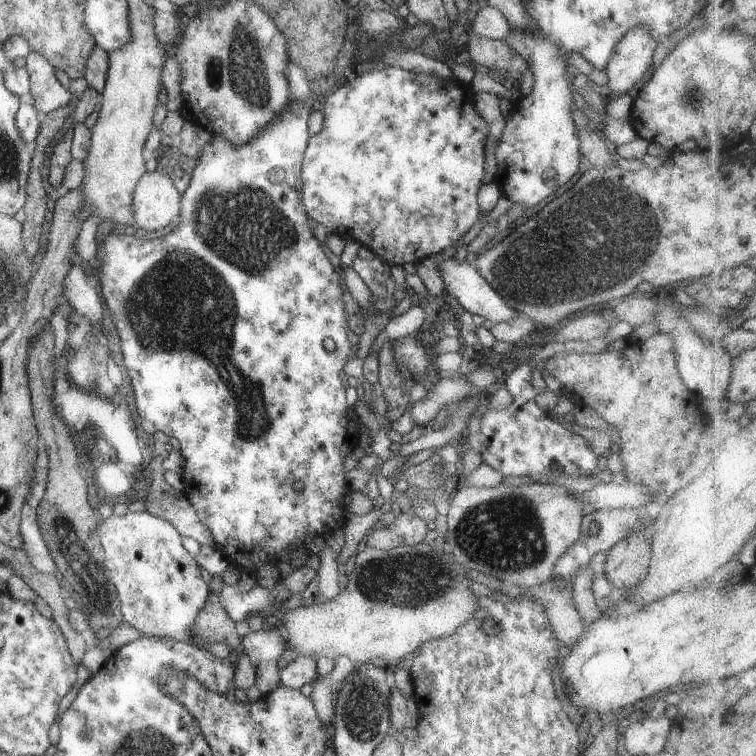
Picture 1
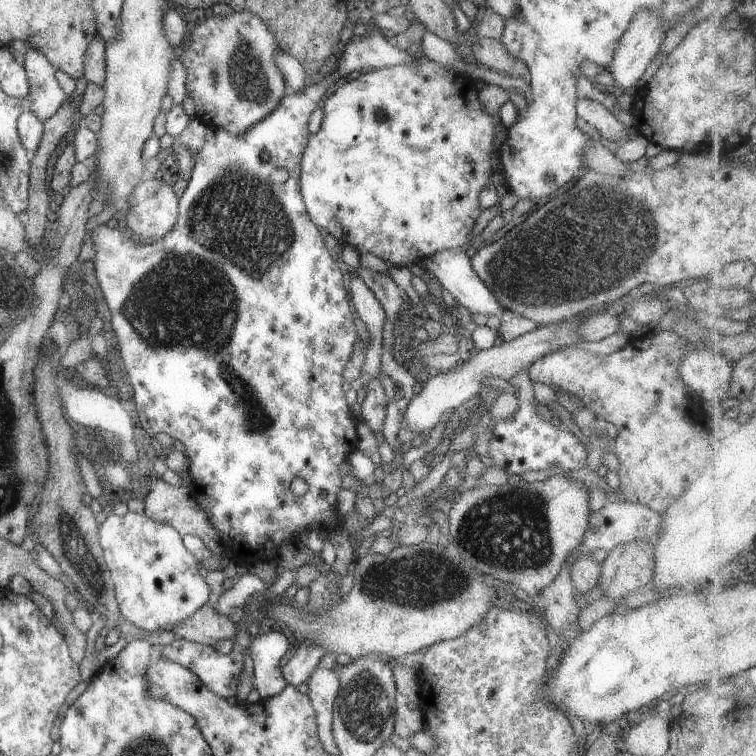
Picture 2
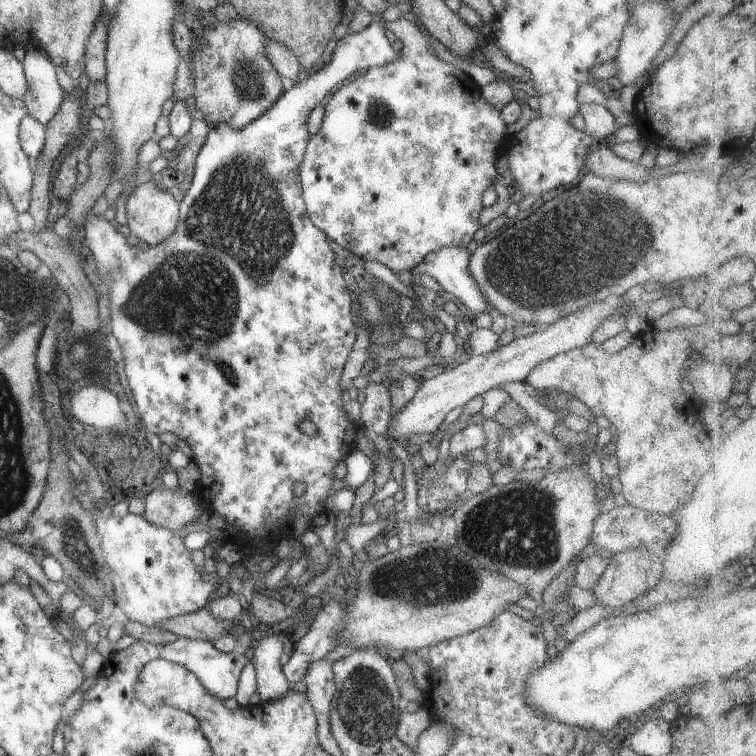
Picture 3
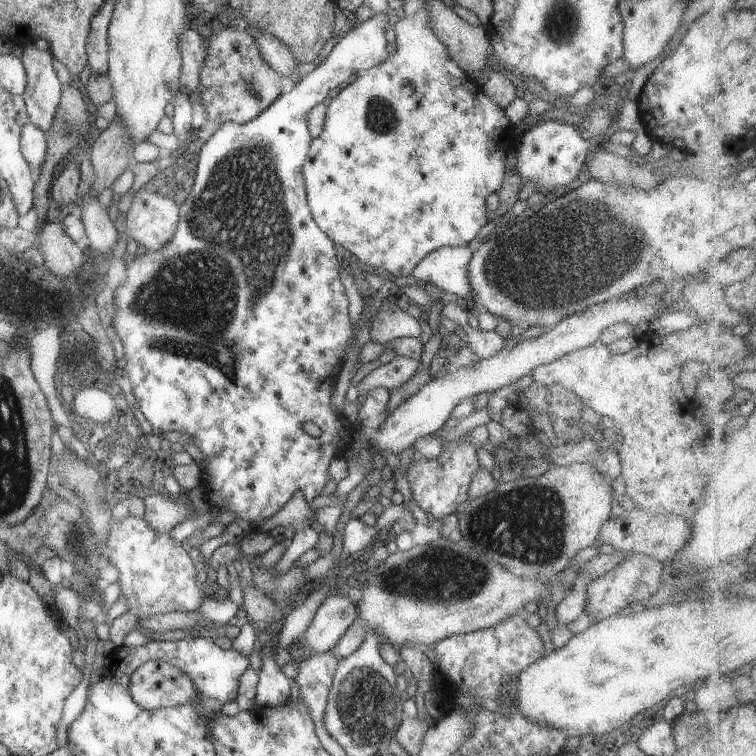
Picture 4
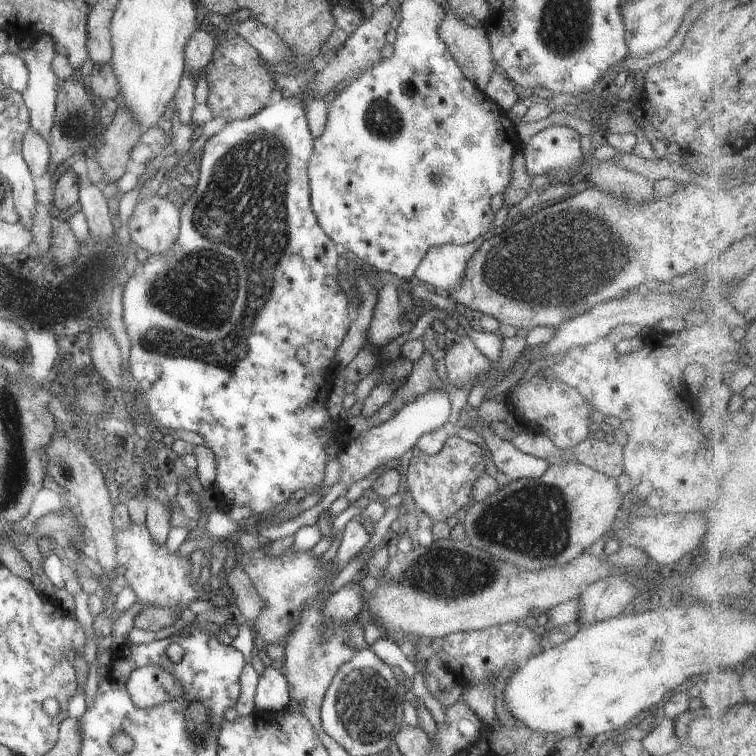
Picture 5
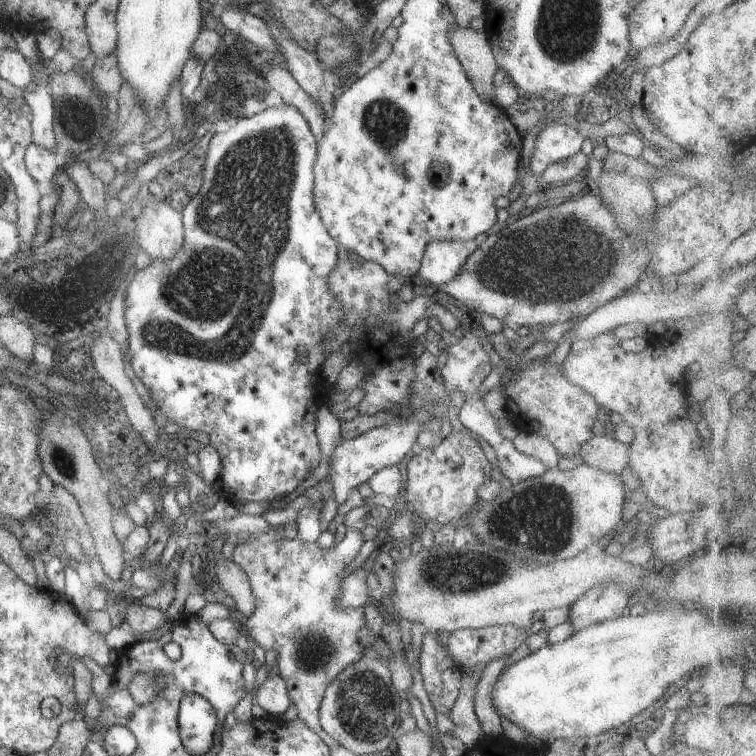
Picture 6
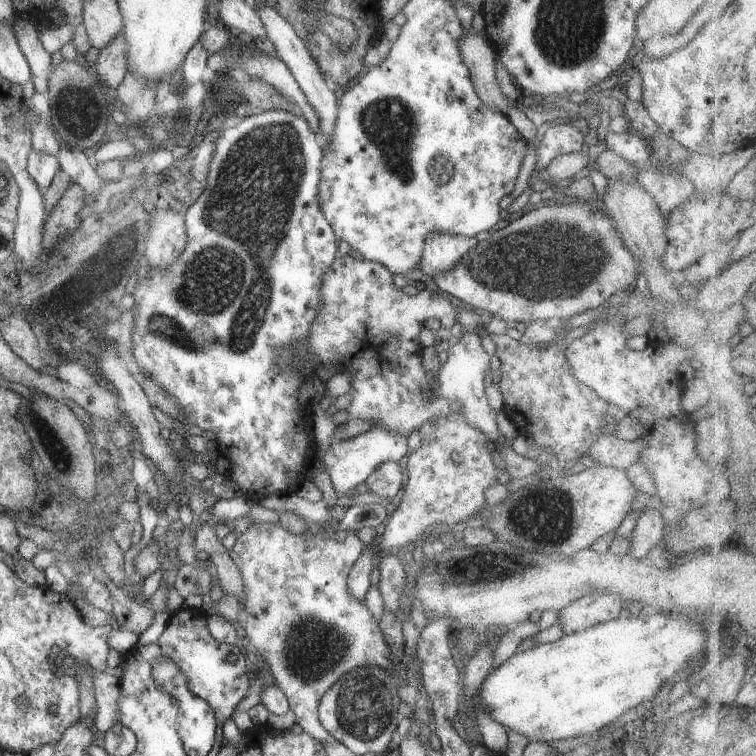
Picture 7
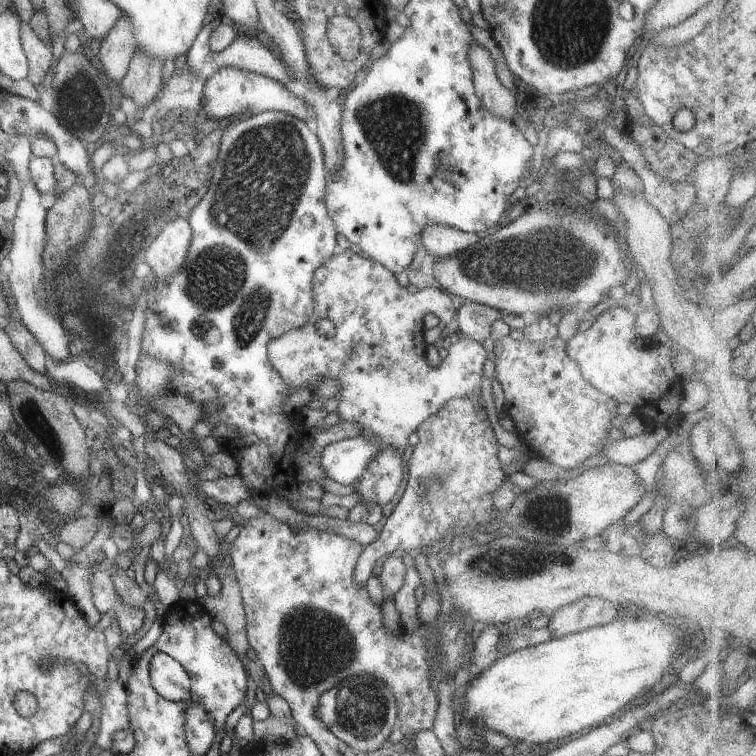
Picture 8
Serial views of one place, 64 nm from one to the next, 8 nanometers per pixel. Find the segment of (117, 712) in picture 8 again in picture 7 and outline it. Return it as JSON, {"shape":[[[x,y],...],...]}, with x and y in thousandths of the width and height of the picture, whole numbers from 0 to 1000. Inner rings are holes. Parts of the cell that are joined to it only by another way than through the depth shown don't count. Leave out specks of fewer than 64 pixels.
{"shape":[[[118,888],[124,907],[124,925],[127,926],[127,948],[122,964],[124,972],[120,985],[134,987],[136,968],[142,968],[156,952],[153,946],[153,929],[159,917],[157,897],[144,889]]]}

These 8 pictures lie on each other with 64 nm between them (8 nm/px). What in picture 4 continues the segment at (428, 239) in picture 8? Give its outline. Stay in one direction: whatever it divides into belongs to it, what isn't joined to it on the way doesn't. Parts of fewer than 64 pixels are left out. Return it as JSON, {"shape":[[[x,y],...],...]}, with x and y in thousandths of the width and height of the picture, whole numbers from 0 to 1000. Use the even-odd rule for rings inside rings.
{"shape":[[[591,324],[582,325],[563,336],[544,358],[544,369],[552,374],[570,374],[578,381],[589,384],[591,394],[606,396],[615,401],[616,406],[630,409],[624,399],[624,381],[619,374],[618,347],[623,341],[623,331],[618,324],[595,327]]]}

